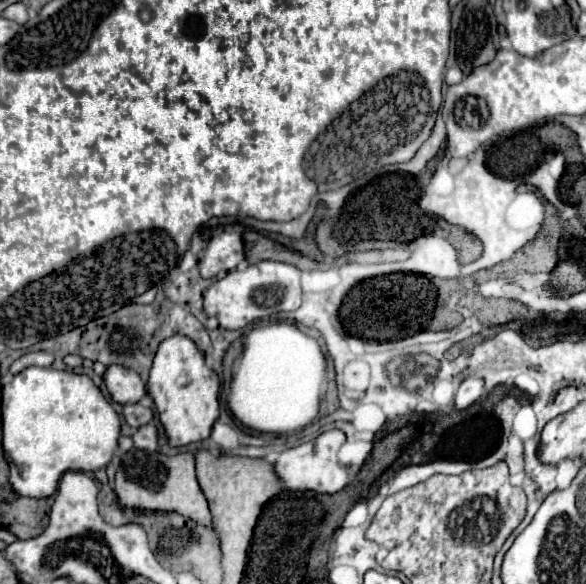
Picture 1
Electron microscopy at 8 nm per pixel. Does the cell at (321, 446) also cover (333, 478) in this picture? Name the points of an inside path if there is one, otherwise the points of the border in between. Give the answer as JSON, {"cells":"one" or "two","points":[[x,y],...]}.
{"cells":"one","points":[[317,465]]}

